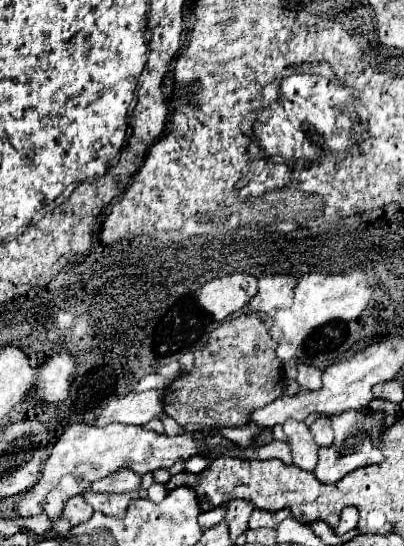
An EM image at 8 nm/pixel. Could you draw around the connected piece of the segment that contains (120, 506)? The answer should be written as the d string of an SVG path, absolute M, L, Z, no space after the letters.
M84 492L82 494L86 498L86 502L106 514L106 516L114 516L114 518L124 518L124 512L128 510L128 504L132 500L130 494L92 494L92 492Z

